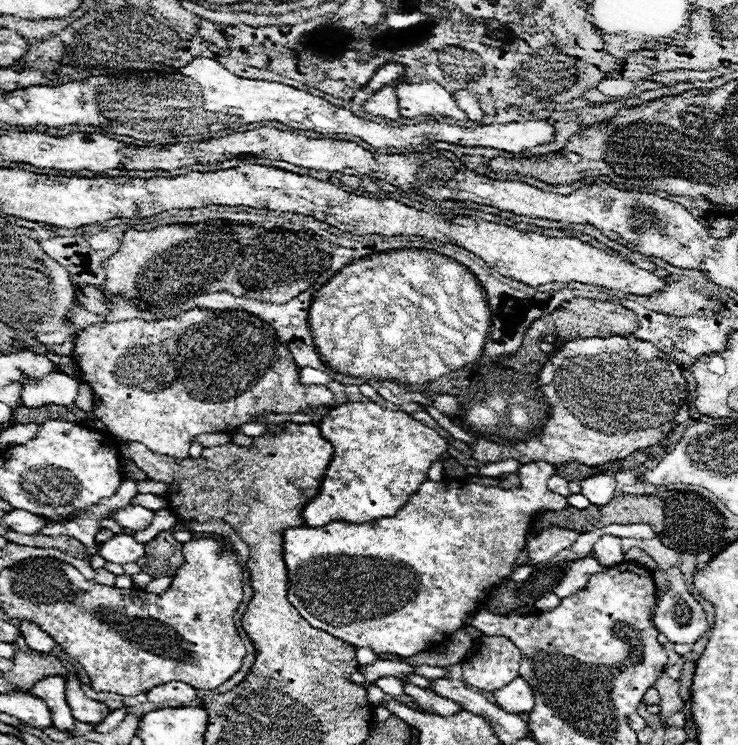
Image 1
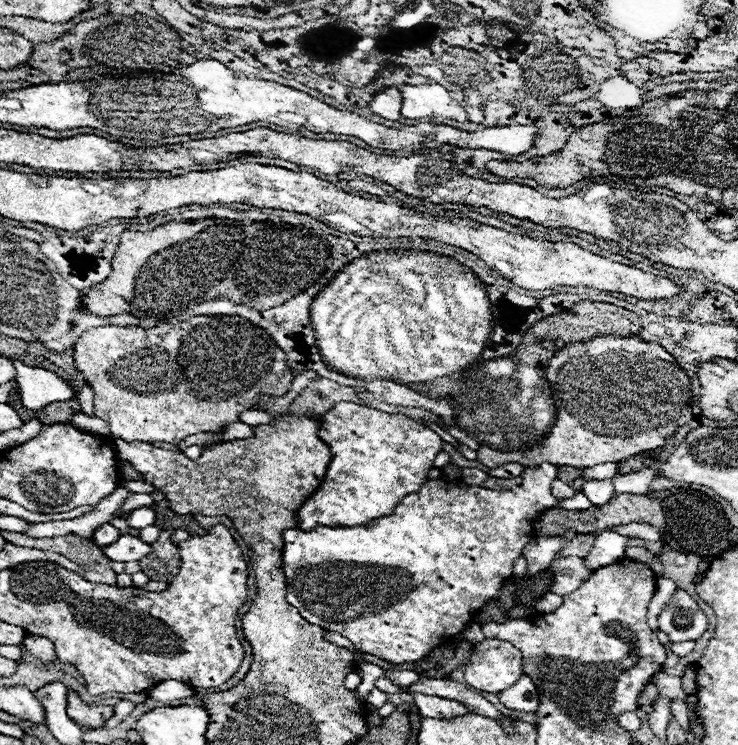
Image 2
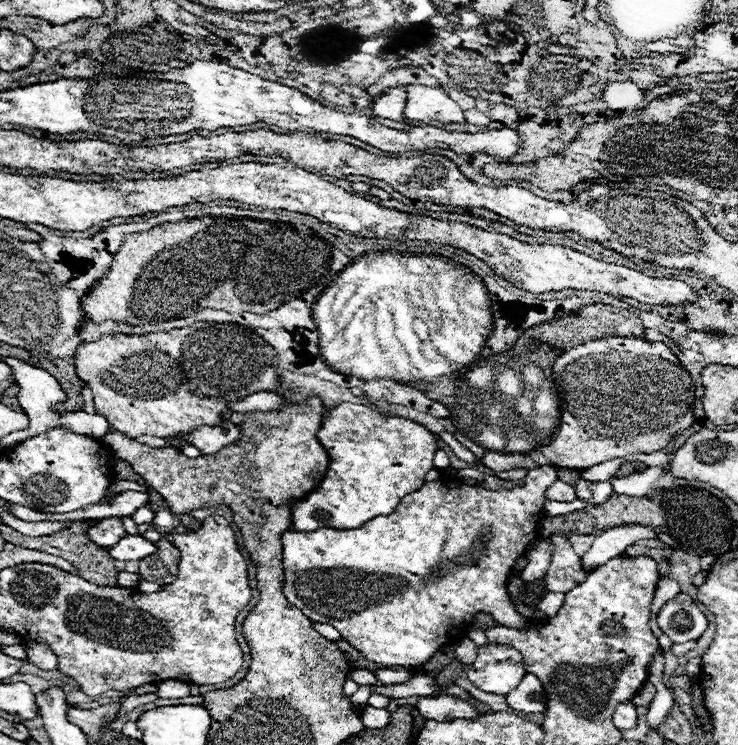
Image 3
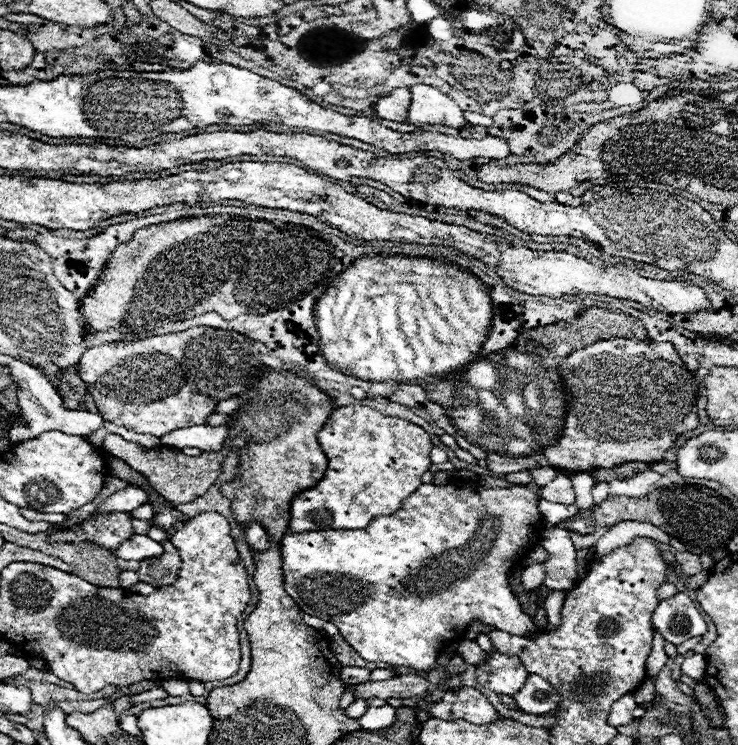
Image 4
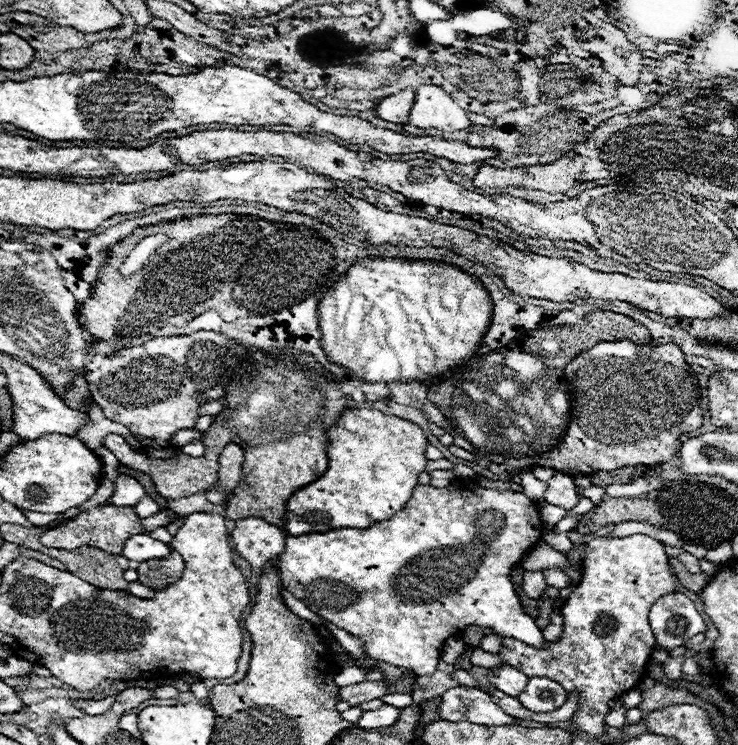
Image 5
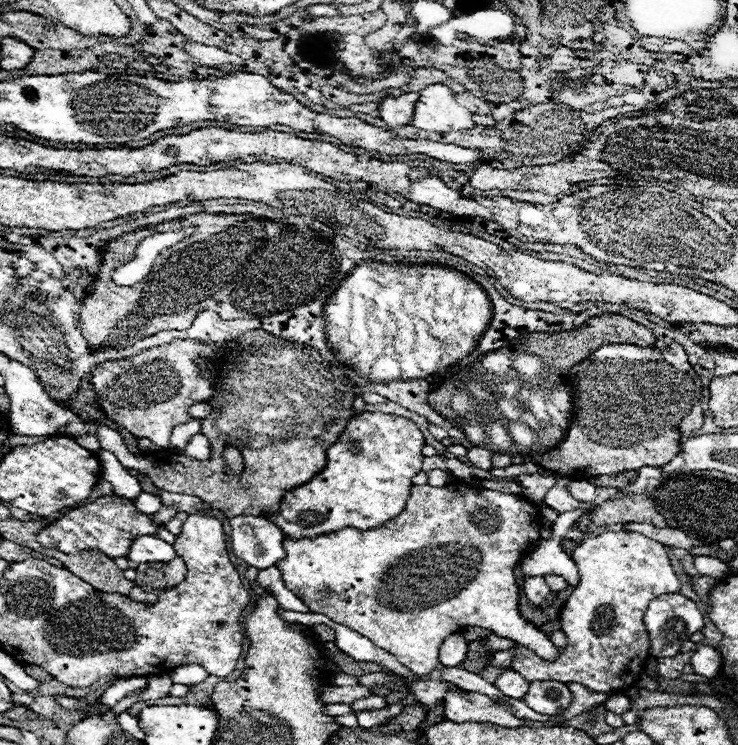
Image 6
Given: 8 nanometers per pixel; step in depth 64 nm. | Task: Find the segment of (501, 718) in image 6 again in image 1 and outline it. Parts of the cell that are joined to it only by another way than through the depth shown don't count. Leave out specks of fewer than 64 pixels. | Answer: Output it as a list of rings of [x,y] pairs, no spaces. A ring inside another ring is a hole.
[[[402,680],[402,690],[404,694],[412,696],[418,706],[430,714],[442,714],[442,716],[450,716],[450,714],[456,714],[458,710],[462,710],[456,702],[444,698],[444,696],[438,696],[436,692],[428,690],[428,688],[420,688],[416,684],[410,684],[406,680]]]

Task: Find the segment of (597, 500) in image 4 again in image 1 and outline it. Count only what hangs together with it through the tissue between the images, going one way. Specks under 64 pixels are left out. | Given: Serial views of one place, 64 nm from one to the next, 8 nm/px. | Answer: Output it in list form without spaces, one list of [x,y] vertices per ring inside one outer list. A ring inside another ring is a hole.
[[[596,474],[580,482],[582,494],[590,500],[590,504],[606,506],[614,498],[616,480],[610,474]]]

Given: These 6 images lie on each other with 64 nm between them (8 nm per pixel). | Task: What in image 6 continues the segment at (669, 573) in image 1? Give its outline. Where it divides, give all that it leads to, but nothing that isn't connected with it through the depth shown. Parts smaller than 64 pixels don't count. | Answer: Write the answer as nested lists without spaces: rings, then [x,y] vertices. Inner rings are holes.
[[[662,594],[662,596],[654,598],[644,614],[644,622],[646,622],[646,630],[650,634],[650,656],[654,656],[654,658],[676,656],[680,652],[682,642],[690,640],[690,636],[694,632],[704,628],[702,612],[690,598],[686,598],[682,594]]]

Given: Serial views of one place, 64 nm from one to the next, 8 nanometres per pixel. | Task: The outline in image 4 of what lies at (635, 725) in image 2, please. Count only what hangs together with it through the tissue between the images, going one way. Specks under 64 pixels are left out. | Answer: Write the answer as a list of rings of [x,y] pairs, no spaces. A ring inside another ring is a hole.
[[[628,694],[628,696],[622,696],[618,702],[614,702],[610,714],[608,714],[608,722],[618,728],[618,726],[628,726],[630,722],[634,722],[634,716],[632,716],[632,710],[636,708],[638,704],[634,702],[634,696]]]

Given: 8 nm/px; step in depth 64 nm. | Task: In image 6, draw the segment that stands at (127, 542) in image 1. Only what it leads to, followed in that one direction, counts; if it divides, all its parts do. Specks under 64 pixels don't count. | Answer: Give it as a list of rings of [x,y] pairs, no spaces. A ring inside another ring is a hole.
[[[138,536],[132,540],[132,546],[128,550],[128,560],[142,564],[142,562],[168,562],[170,558],[176,558],[174,546],[154,538],[154,536]]]

